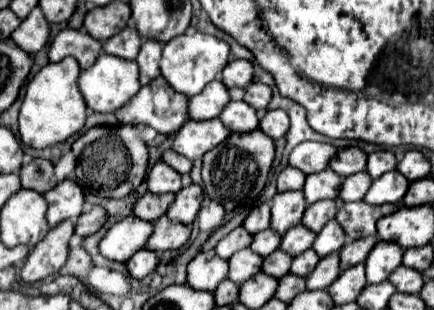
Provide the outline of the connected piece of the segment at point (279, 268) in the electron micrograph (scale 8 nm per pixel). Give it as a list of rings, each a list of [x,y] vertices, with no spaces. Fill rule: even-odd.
[[[276,250],[272,252],[268,258],[264,258],[264,266],[262,270],[274,278],[280,278],[280,276],[286,276],[290,272],[290,264],[292,264],[292,256],[288,256],[286,252],[282,250]]]

